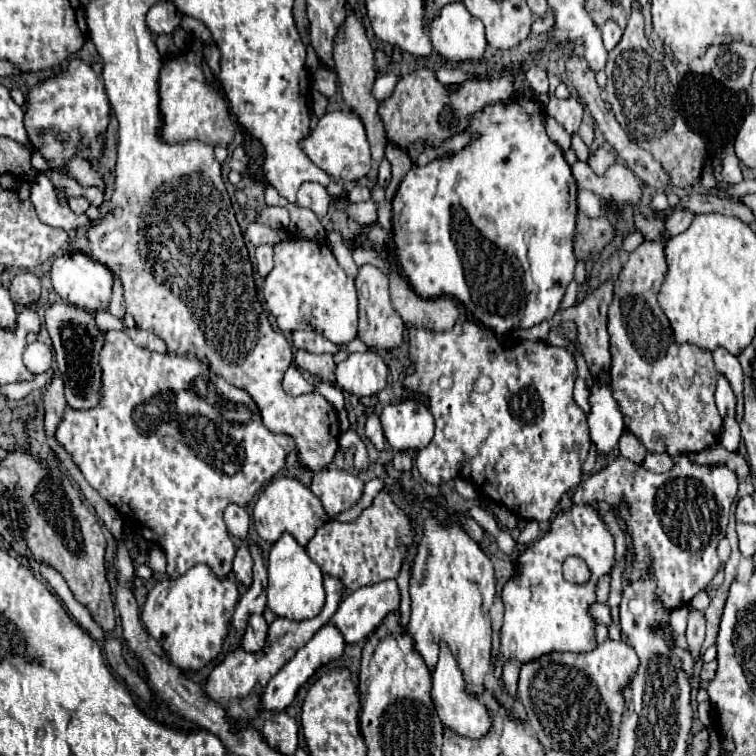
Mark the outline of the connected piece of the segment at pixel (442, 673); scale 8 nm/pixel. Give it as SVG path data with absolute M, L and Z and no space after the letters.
M440 643L440 659L432 673L432 701L436 705L442 725L446 729L452 729L454 733L458 733L462 737L470 737L470 739L478 739L478 737L484 737L486 733L490 733L490 725L492 725L490 711L480 705L478 697L472 697L466 693L466 683L462 679L462 671L458 669L456 659L452 657L450 649L444 643Z

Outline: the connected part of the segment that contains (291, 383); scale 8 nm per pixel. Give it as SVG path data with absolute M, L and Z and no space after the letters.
M290 365L290 369L284 375L282 385L284 385L284 391L288 395L302 395L302 393L312 393L314 391L314 385L302 377L302 373L296 369L296 365Z

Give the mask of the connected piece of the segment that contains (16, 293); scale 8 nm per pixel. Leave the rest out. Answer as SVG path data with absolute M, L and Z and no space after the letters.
M20 271L12 279L10 297L16 305L34 305L40 299L40 279L30 271Z

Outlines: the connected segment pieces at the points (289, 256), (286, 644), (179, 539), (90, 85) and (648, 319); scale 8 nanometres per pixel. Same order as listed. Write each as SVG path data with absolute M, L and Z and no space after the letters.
M288 237L274 245L274 267L264 279L262 287L266 307L276 317L276 325L282 331L294 331L294 325L302 325L302 321L317 332L322 333L332 343L348 343L358 333L358 299L354 281L344 273L344 269L336 263L334 253L324 241Z
M326 575L324 577L324 589L326 589L326 605L316 617L306 619L306 621L292 621L292 619L276 617L268 627L264 651L260 649L258 653L248 653L242 647L236 647L234 651L228 651L224 655L224 659L208 673L208 679L204 681L202 689L206 691L208 699L212 699L214 703L224 707L226 719L230 717L232 721L250 721L250 719L258 717L262 693L256 693L256 691L262 691L268 685L268 681L294 657L294 653L300 647L304 647L314 637L314 633L322 625L326 625L330 621L330 617L336 613L338 603L342 601L344 587L342 587L342 583L338 579Z
M106 331L104 333L104 345L102 345L102 353L100 353L100 369L102 369L102 397L100 397L98 405L94 409L66 407L62 419L56 427L56 433L54 433L56 441L68 451L68 455L74 459L74 463L78 465L78 469L82 471L86 481L120 513L124 525L128 529L136 531L138 535L142 535L144 539L158 543L162 547L166 561L168 561L166 563L166 575L170 579L178 579L182 573L186 573L188 569L192 569L198 563L206 563L218 579L226 579L232 571L232 559L234 559L236 547L234 547L234 541L226 529L222 513L230 503L246 505L252 501L252 497L264 487L264 483L268 483L284 467L288 453L296 449L294 437L290 437L290 435L280 437L278 433L272 433L270 429L266 429L266 425L262 423L256 401L244 389L238 389L238 387L230 385L228 381L224 381L220 375L216 375L208 367L208 363L198 361L198 359L190 359L190 357L180 357L174 353L160 355L156 351L136 347L126 331Z
M74 57L68 63L66 73L56 75L32 89L24 125L32 145L50 161L50 165L64 165L66 159L80 155L84 159L96 159L100 155L100 145L96 135L108 125L110 103L100 77L92 71L88 63Z
M644 241L630 253L626 267L614 283L614 299L608 311L608 333L612 353L612 389L618 407L622 409L626 429L636 435L650 453L698 453L720 441L722 417L714 403L714 389L718 371L710 351L702 351L694 345L678 345L666 315L658 305L658 291L666 277L666 253L662 241Z

